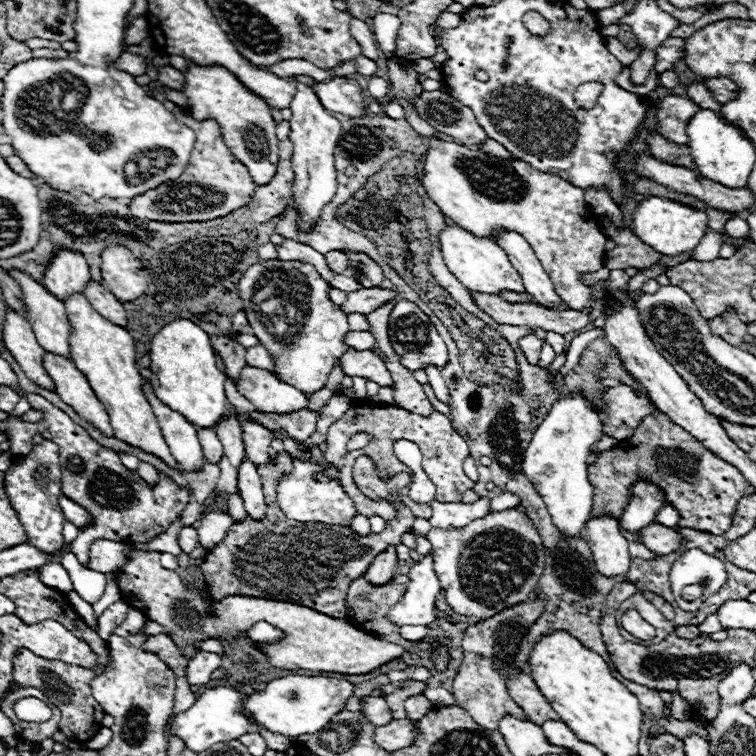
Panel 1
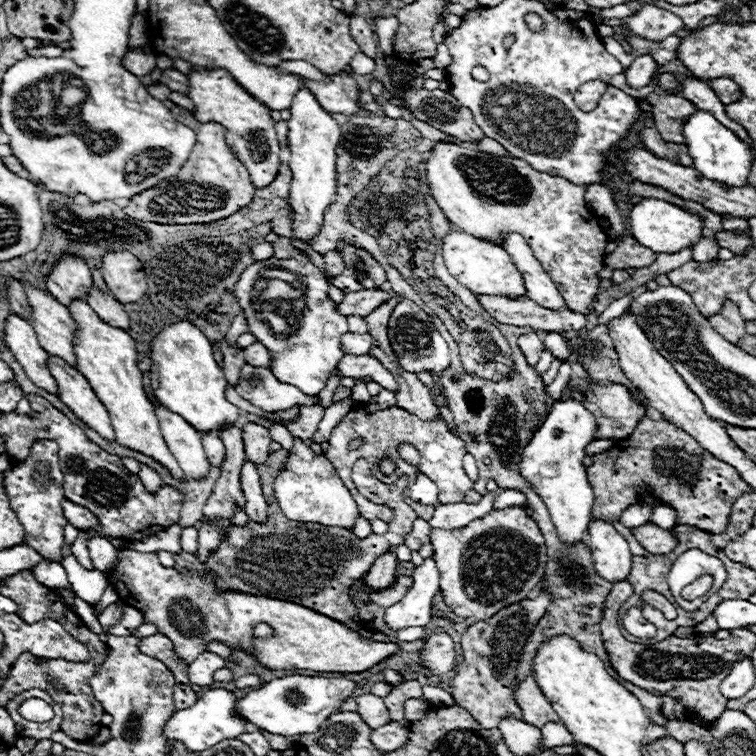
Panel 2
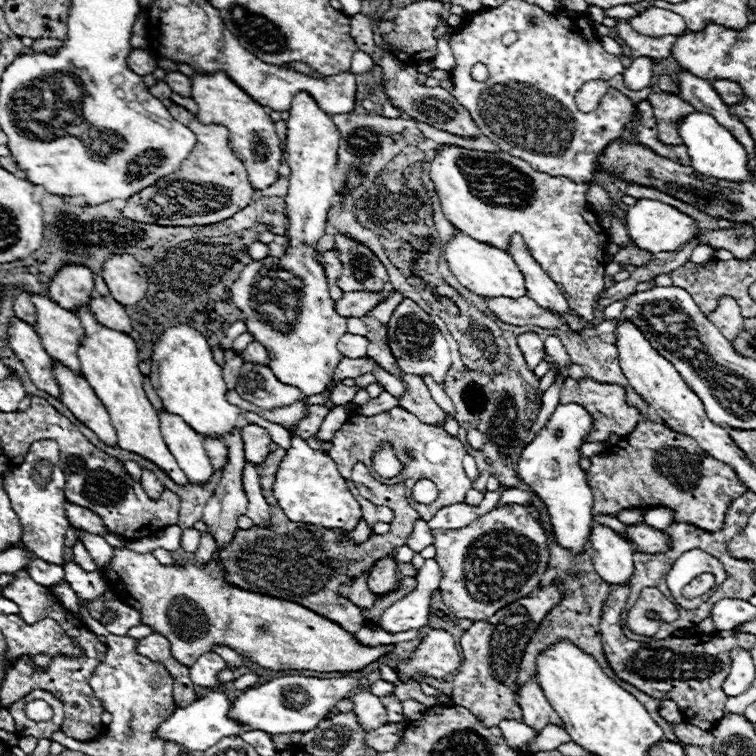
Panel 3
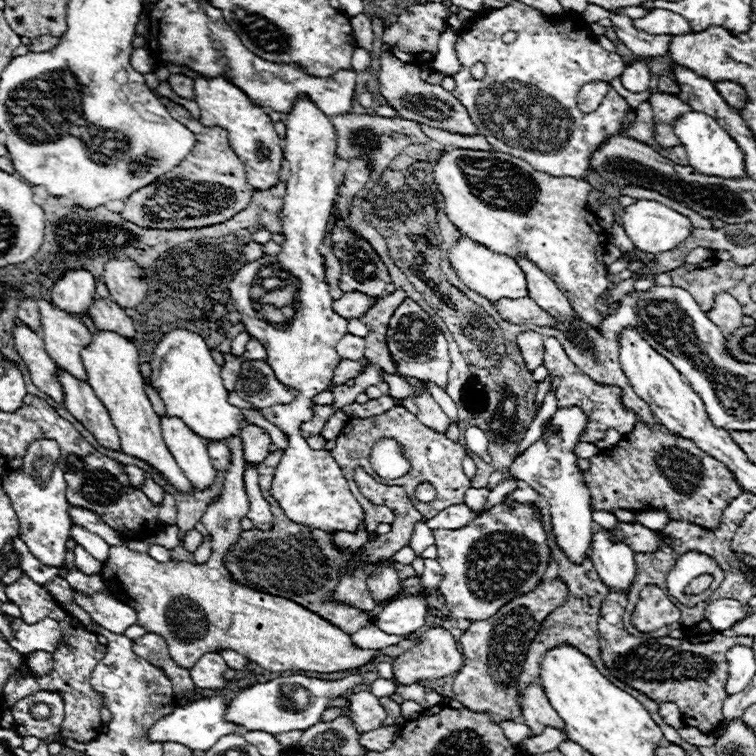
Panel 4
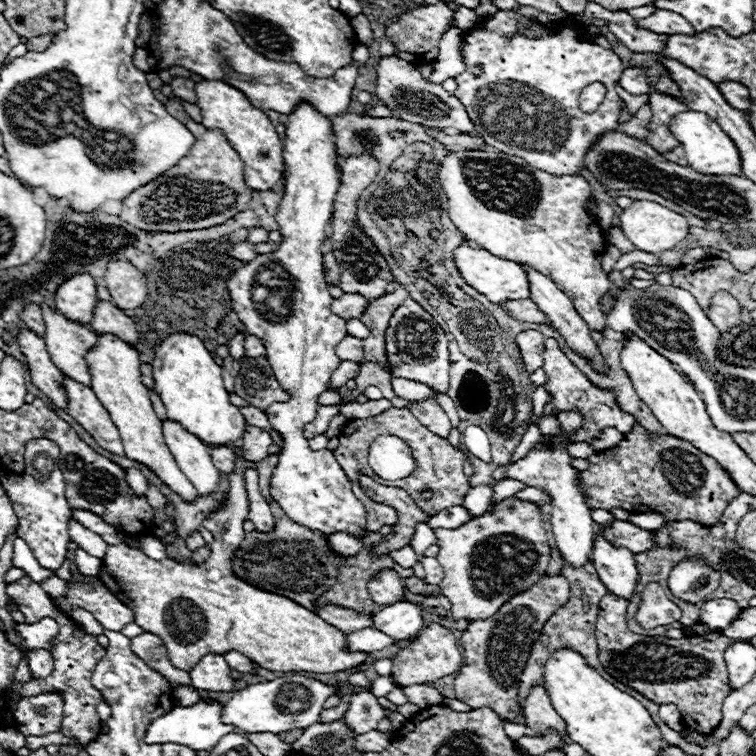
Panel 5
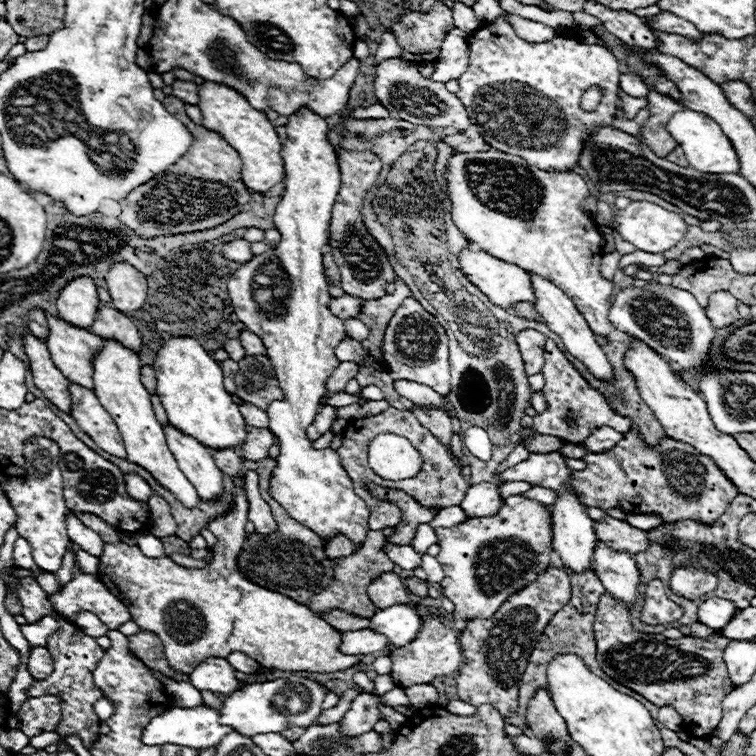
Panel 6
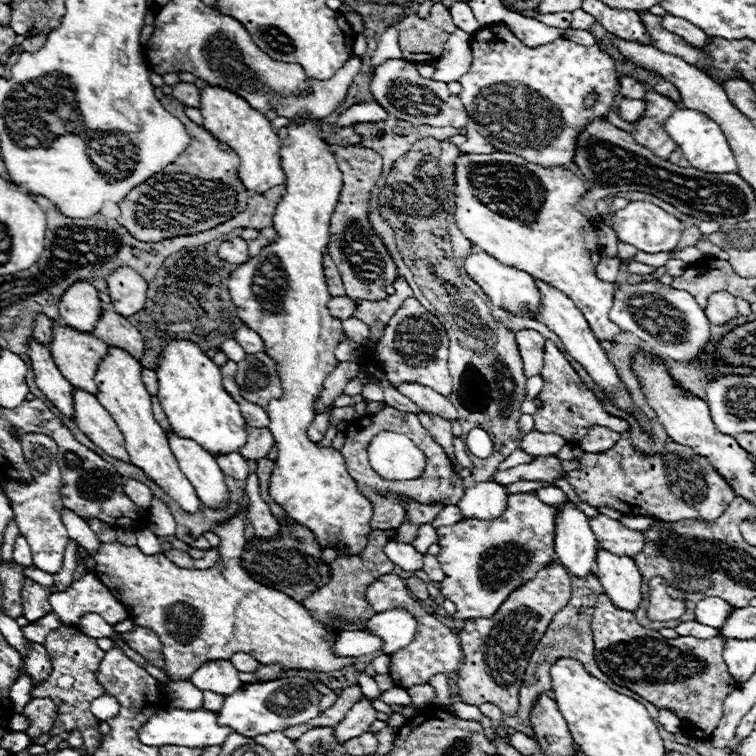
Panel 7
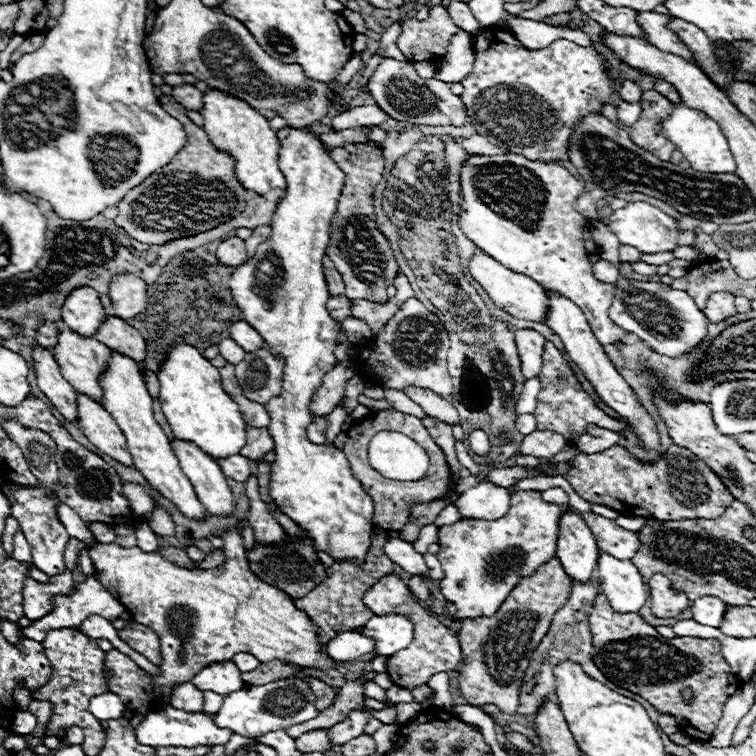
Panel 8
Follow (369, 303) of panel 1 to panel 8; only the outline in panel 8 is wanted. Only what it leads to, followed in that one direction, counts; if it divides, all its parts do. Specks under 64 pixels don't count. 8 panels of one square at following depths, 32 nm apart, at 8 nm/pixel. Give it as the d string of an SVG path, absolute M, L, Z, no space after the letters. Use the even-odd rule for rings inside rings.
M330 296L328 298L328 314L342 322L350 316L350 300L346 296Z

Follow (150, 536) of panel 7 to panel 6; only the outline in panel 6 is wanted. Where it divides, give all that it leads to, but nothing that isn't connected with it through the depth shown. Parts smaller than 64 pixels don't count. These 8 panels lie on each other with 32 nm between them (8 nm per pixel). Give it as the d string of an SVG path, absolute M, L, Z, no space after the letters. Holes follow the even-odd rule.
M142 530L142 532L136 534L136 540L138 540L138 548L140 548L144 554L148 554L148 556L152 556L152 558L164 556L164 546L162 546L162 542L160 542L152 532Z

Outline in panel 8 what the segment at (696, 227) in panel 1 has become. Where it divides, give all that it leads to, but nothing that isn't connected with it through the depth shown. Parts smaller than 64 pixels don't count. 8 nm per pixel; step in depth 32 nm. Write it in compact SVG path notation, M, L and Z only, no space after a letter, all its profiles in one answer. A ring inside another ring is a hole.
M628 202L624 208L614 210L608 216L606 226L618 236L620 244L626 246L634 246L636 250L640 250L642 254L658 254L658 252L672 252L674 246L678 244L678 224L672 216L664 214L662 210L658 210L652 204L646 202Z

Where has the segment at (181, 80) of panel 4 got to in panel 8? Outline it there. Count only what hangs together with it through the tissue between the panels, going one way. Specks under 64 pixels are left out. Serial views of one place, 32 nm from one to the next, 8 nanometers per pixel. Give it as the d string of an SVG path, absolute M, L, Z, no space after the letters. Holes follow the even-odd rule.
M184 84L184 86L176 86L172 96L176 98L176 102L180 102L186 110L196 110L196 112L202 112L204 108L204 102L202 102L202 94L198 88L190 86L190 84Z

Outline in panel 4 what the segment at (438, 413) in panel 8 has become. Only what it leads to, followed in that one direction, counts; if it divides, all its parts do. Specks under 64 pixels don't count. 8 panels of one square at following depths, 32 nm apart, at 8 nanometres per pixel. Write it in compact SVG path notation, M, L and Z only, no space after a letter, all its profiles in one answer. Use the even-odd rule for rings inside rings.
M386 374L386 382L388 382L394 398L408 398L408 396L416 394L416 388L412 384L408 384L404 378L396 378L392 374Z

